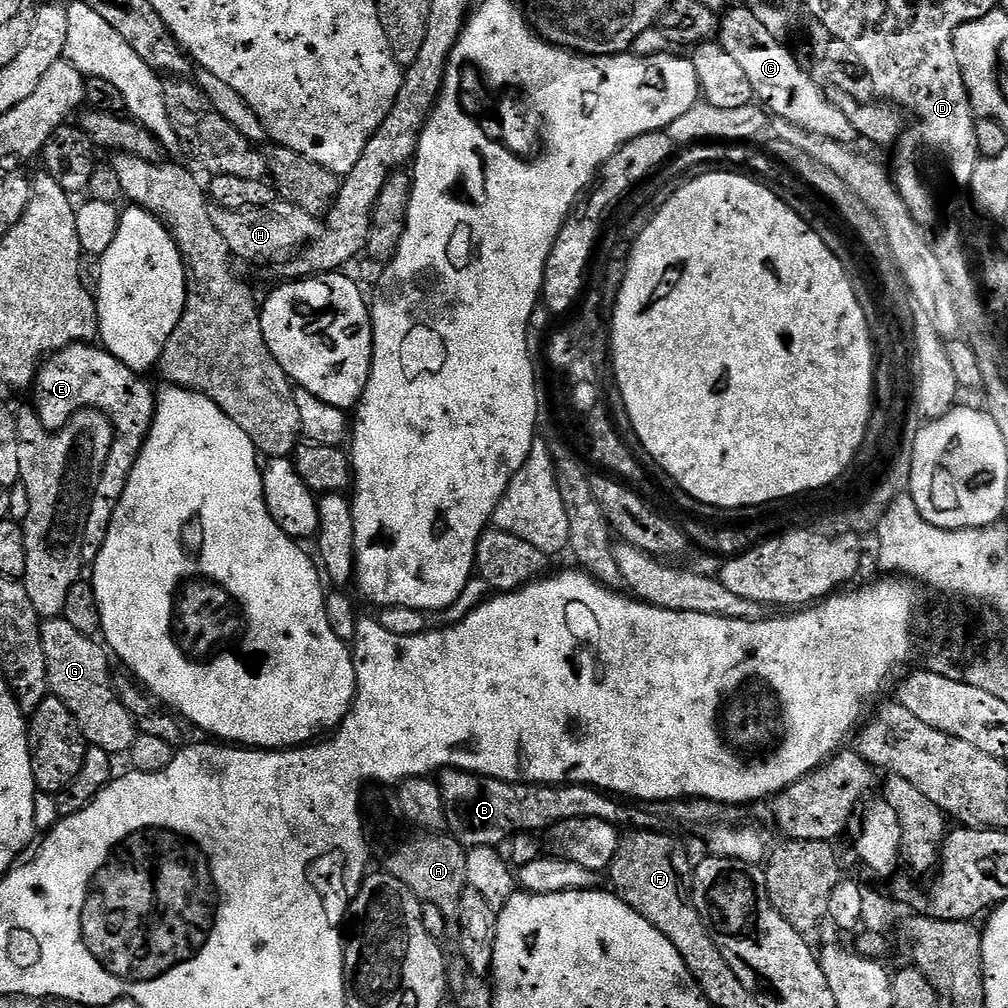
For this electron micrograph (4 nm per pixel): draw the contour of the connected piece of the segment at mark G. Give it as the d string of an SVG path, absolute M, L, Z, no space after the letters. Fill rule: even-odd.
M62 618L45 619L39 633L51 695L58 697L70 714L74 714L85 741L91 747L113 754L127 753L138 733L126 706L122 706L116 696L114 676L108 673L109 653L99 643L96 645L93 637L74 630L74 626Z

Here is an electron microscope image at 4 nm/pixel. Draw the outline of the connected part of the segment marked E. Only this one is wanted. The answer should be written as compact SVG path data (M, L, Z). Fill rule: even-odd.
M95 343L87 344L67 344L61 352L51 353L41 363L34 381L34 393L36 392L36 405L34 411L39 422L48 431L56 431L66 424L69 418L76 412L84 408L97 408L108 417L112 423L113 438L112 449L108 455L108 461L104 467L104 472L93 489L92 497L88 502L88 510L82 521L82 535L80 537L80 558L85 565L95 564L98 554L102 550L102 542L106 542L106 534L110 530L112 512L116 504L120 501L120 496L124 492L124 487L128 481L128 473L132 470L132 464L136 460L137 454L142 450L146 442L148 432L152 429L152 420L156 417L157 393L152 393L150 385L144 381L145 377L133 368L127 368L118 358L114 358L108 349L97 346Z

